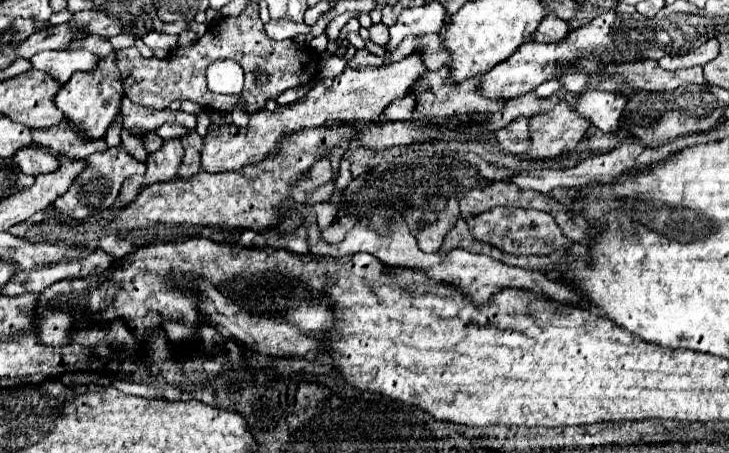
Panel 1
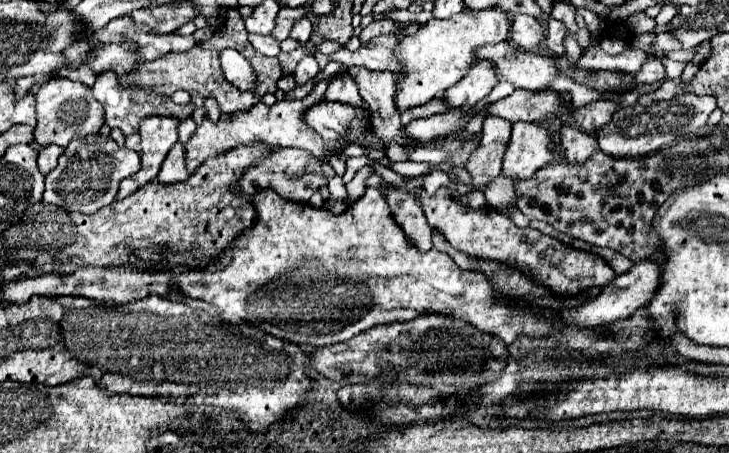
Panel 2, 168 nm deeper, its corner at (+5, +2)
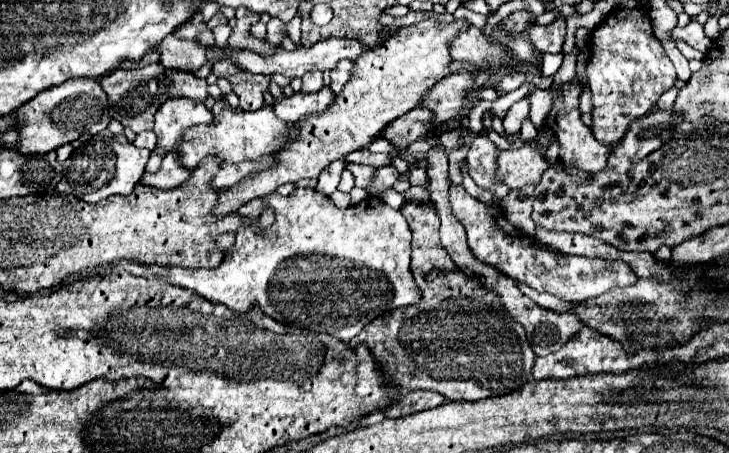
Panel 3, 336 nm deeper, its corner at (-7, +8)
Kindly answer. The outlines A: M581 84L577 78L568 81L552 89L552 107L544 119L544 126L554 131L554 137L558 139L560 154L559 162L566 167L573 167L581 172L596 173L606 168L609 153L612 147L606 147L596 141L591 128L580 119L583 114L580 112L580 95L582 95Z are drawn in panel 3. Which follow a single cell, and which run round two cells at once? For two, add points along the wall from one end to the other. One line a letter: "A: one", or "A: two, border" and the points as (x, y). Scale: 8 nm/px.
A: one

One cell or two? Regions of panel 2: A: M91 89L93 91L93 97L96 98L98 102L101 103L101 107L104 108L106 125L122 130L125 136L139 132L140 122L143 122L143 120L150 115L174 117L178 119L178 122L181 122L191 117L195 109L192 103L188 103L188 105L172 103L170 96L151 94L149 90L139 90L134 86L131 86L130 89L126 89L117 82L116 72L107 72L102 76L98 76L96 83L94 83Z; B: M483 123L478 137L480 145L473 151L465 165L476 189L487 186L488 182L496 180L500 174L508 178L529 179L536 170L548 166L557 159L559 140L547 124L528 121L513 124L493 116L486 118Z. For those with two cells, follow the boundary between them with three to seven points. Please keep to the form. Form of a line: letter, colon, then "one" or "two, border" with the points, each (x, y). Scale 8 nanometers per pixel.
A: one
B: two, border (513, 124), (501, 163), (501, 173)

